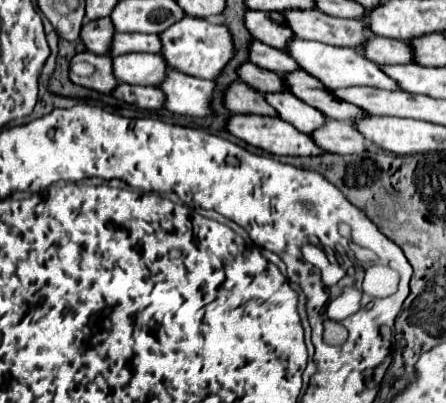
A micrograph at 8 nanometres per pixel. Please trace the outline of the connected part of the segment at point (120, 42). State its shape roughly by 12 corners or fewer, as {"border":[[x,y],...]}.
{"border":[[116,32],[110,48],[160,52],[156,34]]}

